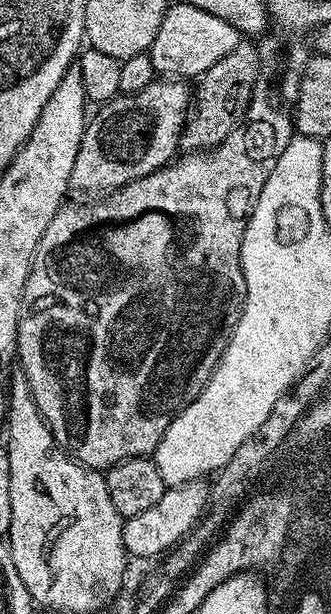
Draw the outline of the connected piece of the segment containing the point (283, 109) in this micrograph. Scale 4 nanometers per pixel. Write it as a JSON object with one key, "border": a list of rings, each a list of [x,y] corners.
{"border":[[[264,37],[259,40],[258,50],[260,52],[260,72],[256,78],[256,88],[252,94],[250,105],[246,109],[240,124],[227,137],[219,143],[218,146],[203,150],[184,153],[175,161],[166,167],[160,167],[154,173],[150,173],[146,177],[140,179],[140,195],[123,195],[120,190],[107,192],[103,197],[97,198],[95,201],[88,201],[85,207],[76,207],[72,211],[72,248],[68,251],[68,215],[67,210],[61,209],[54,217],[54,221],[50,221],[50,225],[46,225],[46,233],[42,233],[42,241],[38,241],[38,249],[34,249],[34,257],[32,258],[32,268],[30,269],[30,277],[26,281],[26,289],[24,290],[24,312],[20,314],[20,324],[18,325],[18,345],[16,353],[18,363],[21,363],[22,374],[26,377],[26,381],[30,385],[30,393],[34,393],[34,401],[38,405],[38,409],[42,413],[42,417],[48,422],[48,428],[52,430],[52,436],[56,438],[57,445],[71,455],[76,462],[81,463],[84,467],[90,467],[93,471],[103,472],[105,469],[113,467],[116,463],[120,463],[124,459],[133,459],[139,455],[148,457],[155,452],[156,446],[162,441],[162,437],[166,433],[166,429],[170,425],[170,421],[184,408],[190,401],[194,401],[198,397],[198,393],[208,383],[208,379],[214,373],[214,369],[218,365],[218,361],[222,357],[222,353],[226,349],[228,339],[232,336],[232,331],[238,325],[240,314],[244,308],[244,298],[246,297],[246,281],[244,280],[244,270],[240,264],[240,250],[242,249],[242,237],[244,230],[248,224],[248,218],[252,215],[254,205],[258,201],[258,197],[262,193],[262,185],[266,185],[266,177],[270,177],[270,172],[274,169],[274,165],[278,165],[278,157],[282,157],[282,153],[286,150],[286,145],[290,145],[294,134],[294,112],[296,109],[296,97],[300,88],[300,78],[304,76],[304,68],[308,66],[310,51],[304,47],[280,47],[280,43],[276,39],[268,39]]]}

